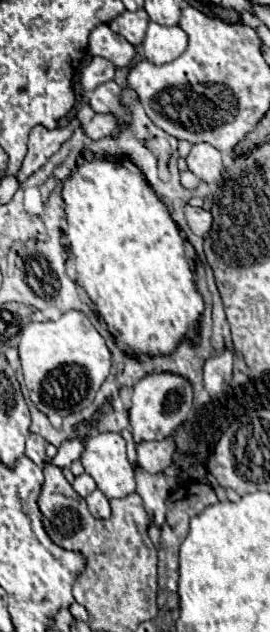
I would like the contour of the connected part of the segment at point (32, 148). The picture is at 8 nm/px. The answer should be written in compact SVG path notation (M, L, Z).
M74 116L66 126L48 130L44 126L34 126L30 130L28 138L28 154L22 162L22 168L18 172L18 180L24 182L30 174L34 174L40 166L44 166L52 154L60 150L60 146L74 134L74 130L80 126L80 120Z

